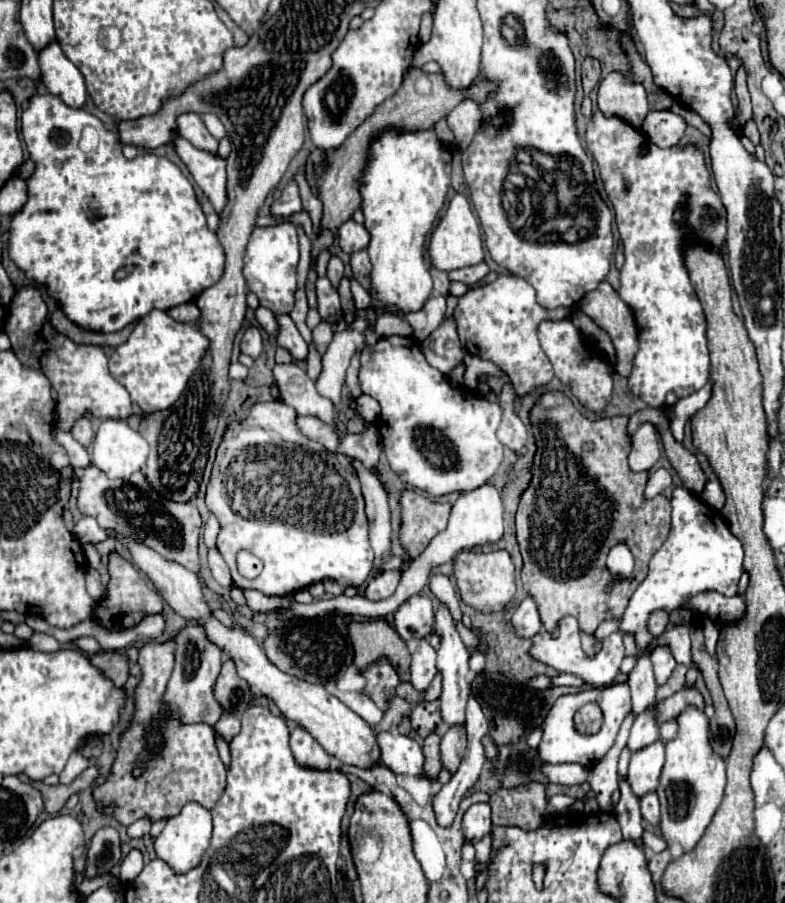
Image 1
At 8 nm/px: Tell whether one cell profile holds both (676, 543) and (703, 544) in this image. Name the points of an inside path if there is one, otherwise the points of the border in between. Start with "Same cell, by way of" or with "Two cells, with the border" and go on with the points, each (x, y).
Same cell, by way of (690, 548)

